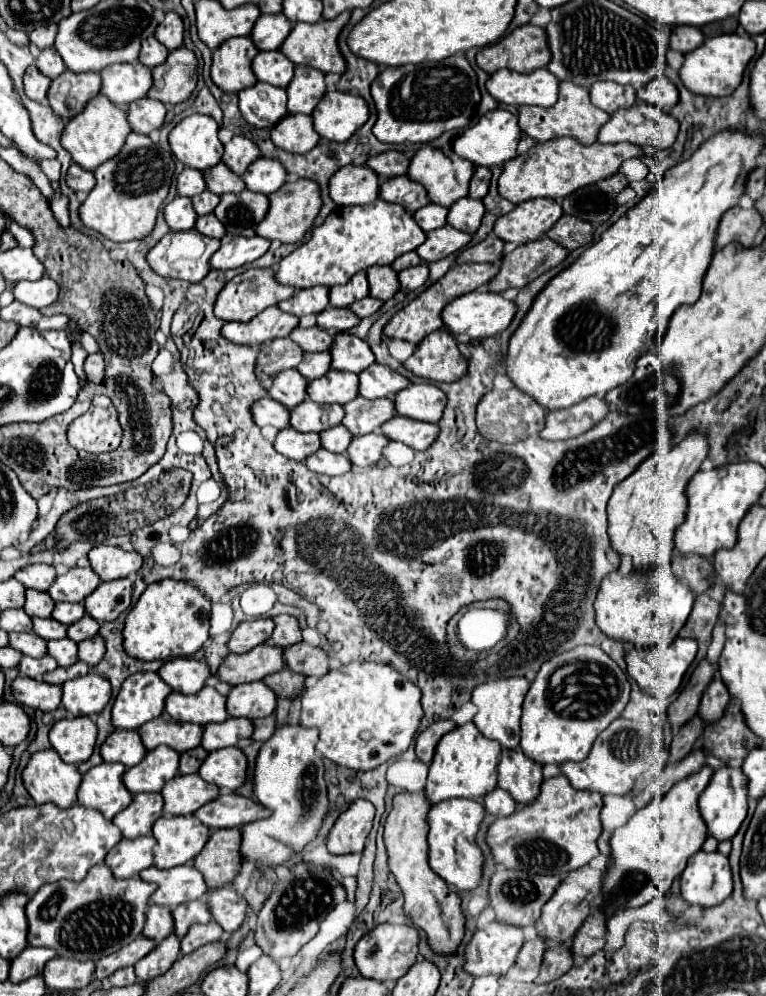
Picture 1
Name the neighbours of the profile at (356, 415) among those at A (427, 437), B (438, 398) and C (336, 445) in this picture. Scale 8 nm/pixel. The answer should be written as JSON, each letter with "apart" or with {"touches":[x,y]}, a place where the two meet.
{"A":{"touches":[387,419]},"B":{"touches":[393,405]},"C":{"touches":[347,429]}}

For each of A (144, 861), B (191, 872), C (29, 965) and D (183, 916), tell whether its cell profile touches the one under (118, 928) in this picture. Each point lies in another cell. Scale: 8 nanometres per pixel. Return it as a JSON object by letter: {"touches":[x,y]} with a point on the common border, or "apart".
{"A":{"touches":[114,876]},"B":{"touches":[149,882]},"C":{"touches":[44,947]},"D":"apart"}

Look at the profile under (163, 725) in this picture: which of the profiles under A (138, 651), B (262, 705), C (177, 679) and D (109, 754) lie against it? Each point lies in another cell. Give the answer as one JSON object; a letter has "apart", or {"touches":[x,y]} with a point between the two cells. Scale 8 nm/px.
{"A":"apart","B":"apart","C":"apart","D":{"touches":[141,740]}}

